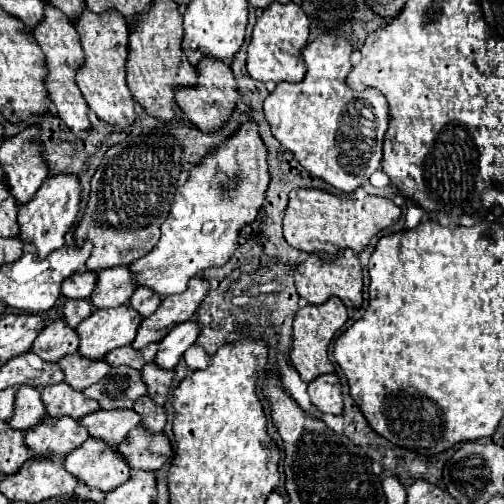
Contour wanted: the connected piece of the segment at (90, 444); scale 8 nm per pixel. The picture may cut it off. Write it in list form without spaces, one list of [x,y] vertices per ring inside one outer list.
[[[93,438],[65,458],[65,468],[89,488],[101,488],[103,492],[115,490],[131,478],[131,468],[117,456],[117,448],[105,448],[101,440]]]

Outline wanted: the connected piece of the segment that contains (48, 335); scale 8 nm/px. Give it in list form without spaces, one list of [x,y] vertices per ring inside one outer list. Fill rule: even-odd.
[[[59,318],[41,330],[31,350],[37,352],[37,356],[41,356],[43,360],[59,362],[67,354],[77,354],[77,348],[77,330],[69,328],[69,324],[65,324],[65,318]]]

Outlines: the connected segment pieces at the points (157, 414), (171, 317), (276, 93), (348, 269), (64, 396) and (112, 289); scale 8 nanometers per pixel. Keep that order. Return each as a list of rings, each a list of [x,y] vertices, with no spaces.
[[[141,396],[141,400],[135,402],[133,410],[141,414],[141,418],[143,418],[141,424],[145,428],[149,428],[151,432],[161,432],[165,428],[165,424],[167,424],[165,408],[153,404],[153,400],[149,400],[149,396]]]
[[[201,276],[189,280],[187,290],[181,294],[173,294],[163,298],[161,306],[141,322],[137,330],[137,338],[133,340],[133,348],[145,348],[151,342],[159,342],[167,336],[167,332],[185,320],[191,320],[201,306],[201,300],[209,292],[209,282]]]
[[[321,34],[313,42],[309,42],[303,50],[301,56],[307,64],[307,74],[301,82],[281,82],[275,86],[275,90],[265,98],[265,118],[271,126],[273,136],[297,158],[297,162],[307,168],[313,176],[323,178],[331,186],[343,190],[343,192],[353,192],[363,182],[381,166],[383,158],[383,140],[385,132],[389,126],[389,106],[387,100],[383,98],[381,102],[369,104],[361,92],[351,90],[345,84],[345,78],[349,74],[349,40],[343,36],[335,34]]]
[[[349,250],[337,258],[337,260],[323,260],[317,254],[309,254],[305,262],[301,262],[295,270],[295,286],[301,298],[305,298],[309,304],[323,304],[331,296],[337,296],[343,300],[345,306],[359,308],[363,302],[363,272],[357,254],[351,254]]]
[[[65,382],[41,390],[41,400],[45,402],[49,416],[71,416],[79,420],[89,412],[99,410],[99,404],[95,400],[85,398],[83,392],[69,388]]]
[[[129,264],[119,268],[109,268],[109,272],[99,272],[97,288],[91,294],[95,308],[113,308],[129,302],[129,296],[135,292],[133,276],[129,276]]]

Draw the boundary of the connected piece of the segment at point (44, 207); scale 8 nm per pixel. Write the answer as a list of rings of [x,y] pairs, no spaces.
[[[47,176],[33,200],[27,204],[19,206],[19,226],[25,242],[31,242],[37,246],[37,252],[41,258],[45,258],[49,252],[55,248],[63,246],[63,236],[75,226],[77,214],[79,214],[79,204],[81,204],[81,180],[77,176]]]

